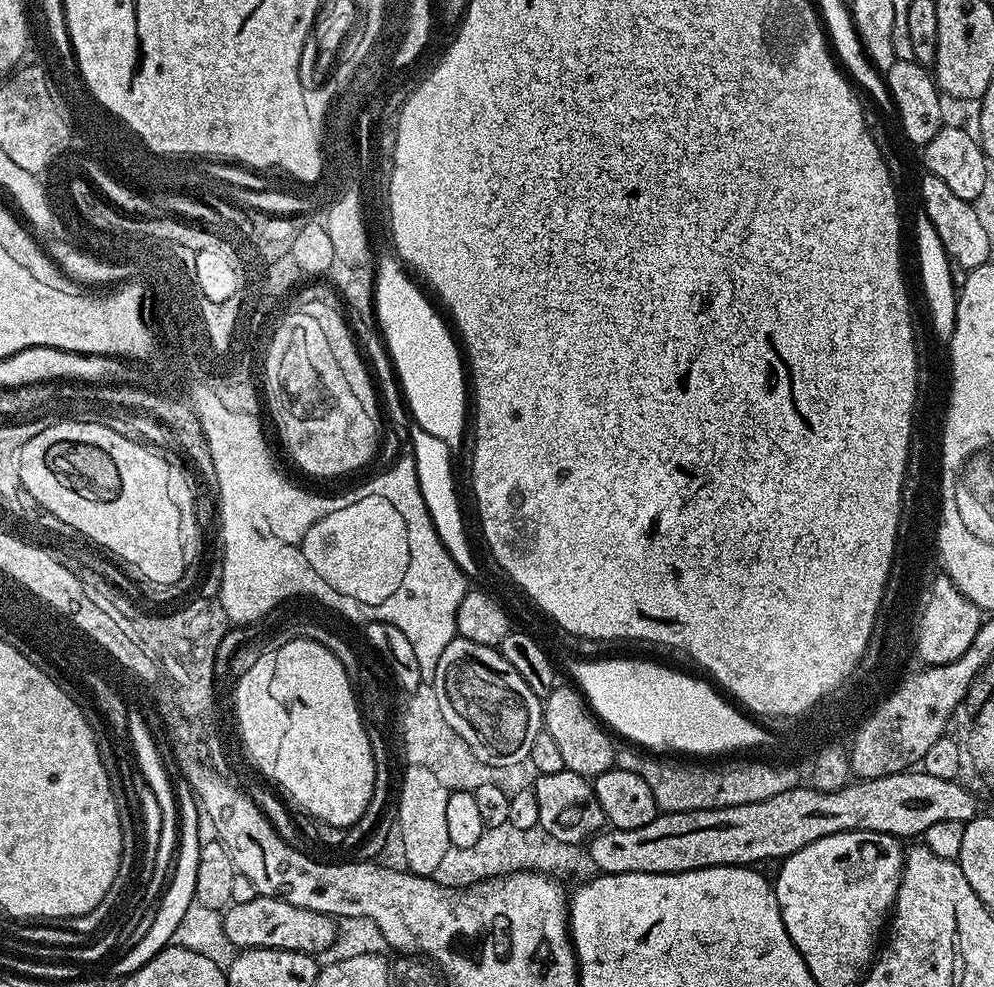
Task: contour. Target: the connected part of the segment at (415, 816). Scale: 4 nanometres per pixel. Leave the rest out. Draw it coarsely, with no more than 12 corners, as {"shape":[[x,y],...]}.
{"shape":[[408,764],[396,821],[407,871],[432,876],[450,845],[449,788]]}

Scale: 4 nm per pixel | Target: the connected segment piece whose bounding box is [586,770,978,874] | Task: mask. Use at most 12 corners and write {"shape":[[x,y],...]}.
{"shape":[[923,770],[797,786],[746,806],[609,827],[604,874],[783,861],[839,832],[923,837],[974,819]]}

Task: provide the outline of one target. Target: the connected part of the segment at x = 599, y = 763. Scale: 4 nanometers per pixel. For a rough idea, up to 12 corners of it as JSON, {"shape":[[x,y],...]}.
{"shape":[[571,683],[543,697],[567,771],[595,778],[618,748]]}

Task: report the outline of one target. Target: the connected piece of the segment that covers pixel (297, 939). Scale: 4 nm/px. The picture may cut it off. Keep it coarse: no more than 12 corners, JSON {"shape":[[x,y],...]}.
{"shape":[[258,895],[223,913],[233,949],[324,954],[338,924]]}

